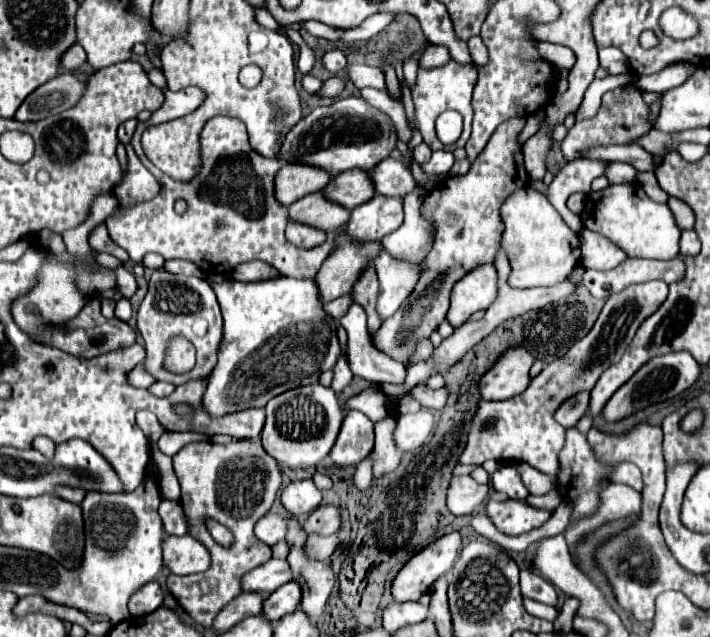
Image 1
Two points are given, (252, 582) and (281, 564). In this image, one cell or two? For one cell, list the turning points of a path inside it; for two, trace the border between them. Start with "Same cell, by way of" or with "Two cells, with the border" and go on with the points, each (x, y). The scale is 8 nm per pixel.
Same cell, by way of (266, 573)

